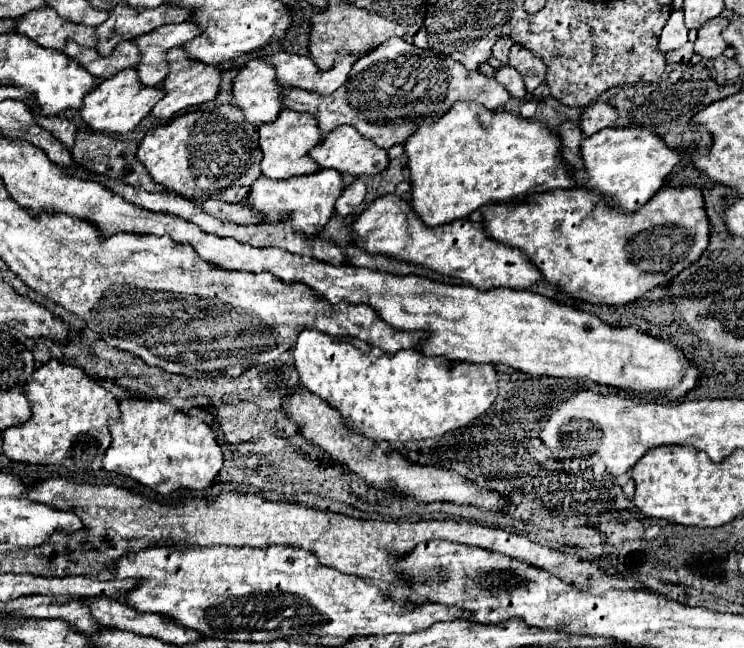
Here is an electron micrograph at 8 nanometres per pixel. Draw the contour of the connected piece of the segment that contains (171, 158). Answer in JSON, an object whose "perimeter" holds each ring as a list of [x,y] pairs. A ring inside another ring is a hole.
{"perimeter":[[[226,104],[210,110],[196,110],[174,118],[166,124],[156,124],[146,132],[138,148],[138,160],[146,166],[152,180],[164,188],[188,198],[188,200],[226,200],[244,202],[252,190],[252,184],[262,176],[260,160],[262,150],[258,144],[258,128],[250,124],[238,106]]]}

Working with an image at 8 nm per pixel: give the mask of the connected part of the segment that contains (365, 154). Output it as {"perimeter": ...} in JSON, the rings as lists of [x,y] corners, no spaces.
{"perimeter":[[[338,126],[310,152],[310,158],[322,168],[334,168],[350,176],[378,174],[388,166],[386,150],[364,138],[354,126]]]}

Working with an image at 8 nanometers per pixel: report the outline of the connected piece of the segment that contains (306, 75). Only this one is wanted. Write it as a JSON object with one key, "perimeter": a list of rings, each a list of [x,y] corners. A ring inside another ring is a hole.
{"perimeter":[[[276,52],[264,60],[276,68],[276,80],[280,84],[298,86],[326,96],[344,84],[354,60],[358,58],[338,56],[338,64],[334,64],[334,68],[328,72],[320,70],[308,56],[296,56],[288,52]]]}

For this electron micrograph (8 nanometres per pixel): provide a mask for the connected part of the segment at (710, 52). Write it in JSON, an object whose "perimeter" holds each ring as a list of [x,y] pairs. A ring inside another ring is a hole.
{"perimeter":[[[718,16],[714,20],[708,20],[700,30],[698,30],[698,38],[694,42],[694,50],[702,56],[702,58],[718,58],[722,56],[722,52],[728,48],[728,42],[720,36],[720,32],[728,26],[728,20]]]}

